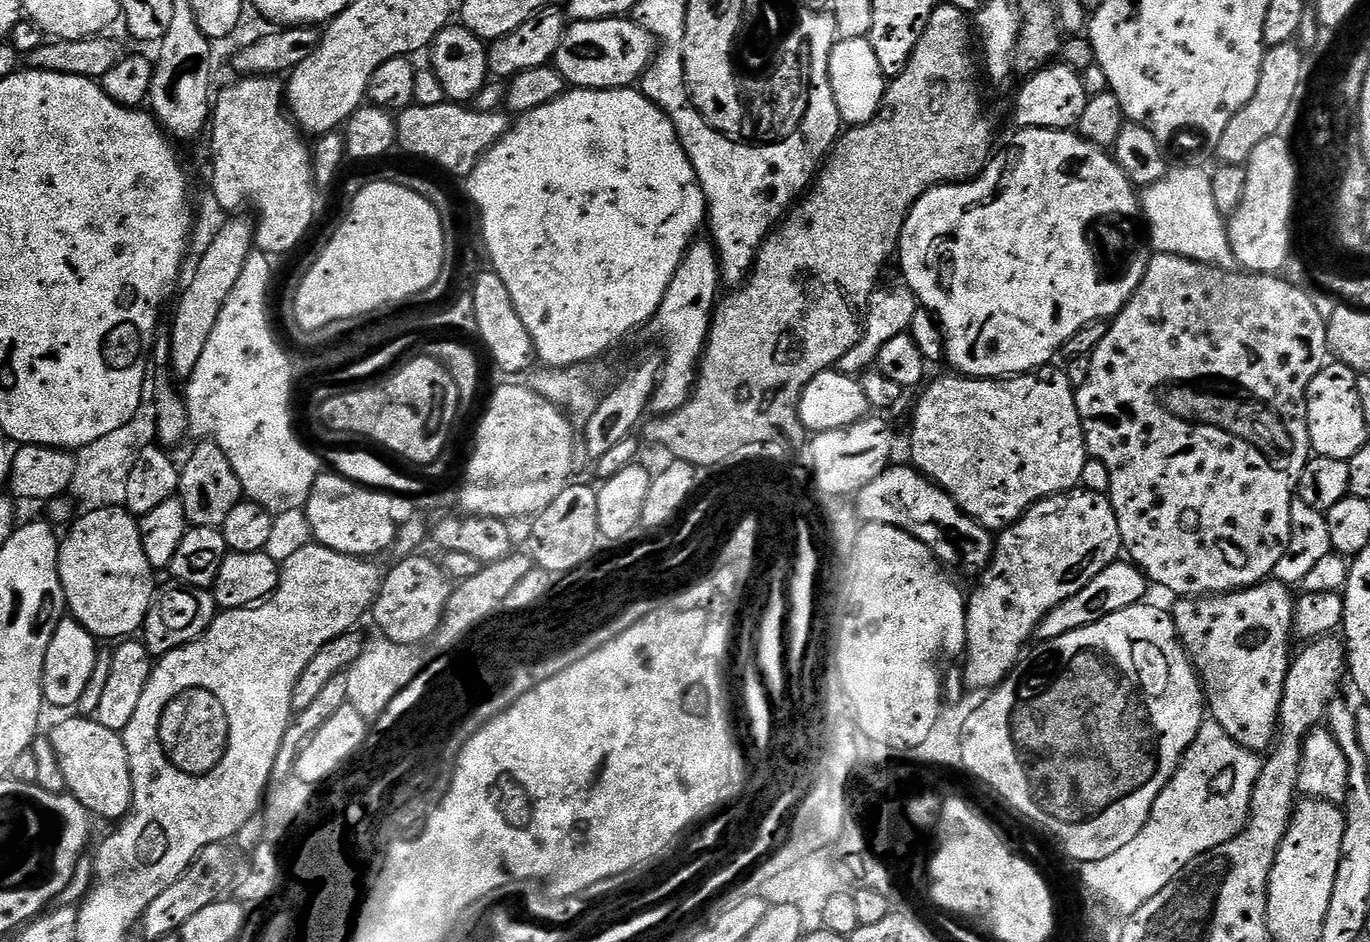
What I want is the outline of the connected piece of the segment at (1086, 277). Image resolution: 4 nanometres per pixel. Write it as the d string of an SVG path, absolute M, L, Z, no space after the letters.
M1026 128L1017 131L1015 134L1017 136L1013 138L1012 145L1010 145L1005 152L997 151L995 155L989 159L988 163L985 164L984 171L981 172L975 180L970 180L962 184L937 184L935 188L930 188L926 194L922 194L922 198L918 198L916 205L908 211L908 217L906 218L904 229L900 235L900 246L898 249L898 261L900 260L900 268L904 271L903 283L916 295L917 301L939 320L940 327L944 329L944 360L946 364L952 367L949 369L955 370L959 375L982 380L1021 376L1023 372L1035 372L1038 368L1051 365L1053 361L1055 361L1052 359L1058 356L1058 353L1064 347L1064 343L1070 338L1074 338L1074 334L1078 334L1078 330L1082 330L1082 326L1086 326L1095 320L1111 321L1113 316L1118 315L1119 312L1128 305L1130 298L1134 294L1134 290L1138 290L1138 286L1146 274L1146 266L1150 259L1150 244L1146 239L1145 225L1141 223L1141 197L1138 195L1137 189L1134 187L1132 181L1129 180L1125 172L1117 166L1115 155L1109 154L1097 144L1092 144L1090 141L1084 140L1083 137L1072 130L1055 132L1054 130L1046 130L1045 128Z

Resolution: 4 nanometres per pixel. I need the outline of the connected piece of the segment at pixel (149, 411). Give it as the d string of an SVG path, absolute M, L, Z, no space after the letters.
M152 364L146 368L143 379L143 402L135 411L134 418L113 433L100 438L97 442L87 444L77 451L75 474L70 489L71 497L83 505L85 511L100 508L123 507L126 500L127 482L141 450L149 447L156 439L157 408L155 400L157 368Z

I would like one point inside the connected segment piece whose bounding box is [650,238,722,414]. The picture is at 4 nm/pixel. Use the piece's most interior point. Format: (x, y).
(683, 317)

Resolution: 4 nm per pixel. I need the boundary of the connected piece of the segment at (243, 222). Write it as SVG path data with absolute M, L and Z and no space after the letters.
M236 214L228 218L215 236L214 242L206 250L206 254L198 262L198 270L195 271L194 282L185 287L179 293L175 301L176 313L170 320L172 333L172 359L171 371L177 377L187 378L194 374L194 366L198 366L198 358L202 358L202 350L210 338L210 333L214 330L214 325L218 322L218 314L222 314L222 306L226 306L226 298L230 298L230 290L234 290L234 285L238 282L238 277L242 275L242 266L246 266L246 258L254 251L254 241L256 239L256 230L251 219L247 220L244 214Z

